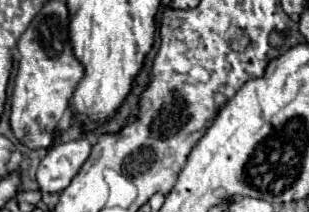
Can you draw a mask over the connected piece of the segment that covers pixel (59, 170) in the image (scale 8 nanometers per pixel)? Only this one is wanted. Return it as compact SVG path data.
M79 137L51 147L37 169L37 181L41 191L61 193L77 175L89 153L91 143L87 137Z

